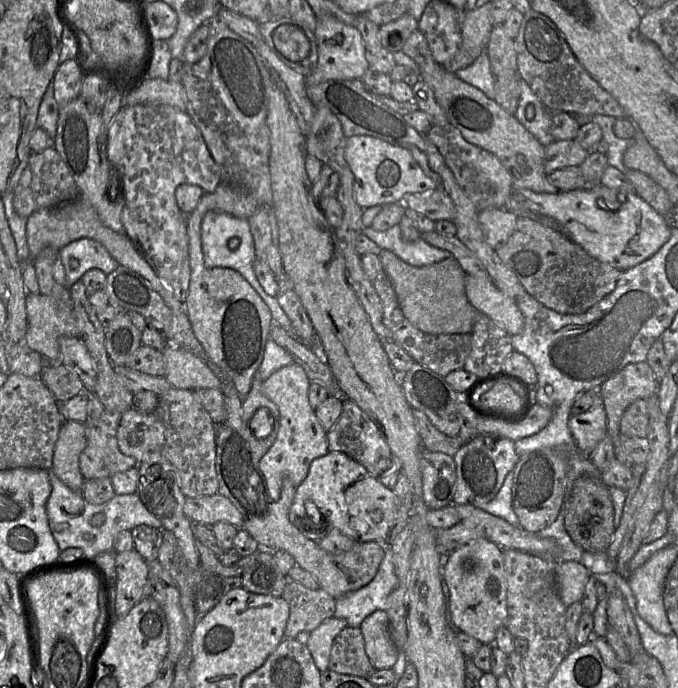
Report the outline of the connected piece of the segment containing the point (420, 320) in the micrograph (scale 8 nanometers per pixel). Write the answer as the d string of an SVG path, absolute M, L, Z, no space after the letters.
M381 250L378 257L404 316L414 327L428 334L471 333L478 311L466 295L466 272L453 256L420 267L404 262L389 250Z

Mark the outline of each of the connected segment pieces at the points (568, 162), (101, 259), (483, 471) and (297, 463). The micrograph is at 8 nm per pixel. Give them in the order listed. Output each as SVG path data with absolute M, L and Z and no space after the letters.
M575 139L554 141L545 146L544 170L550 175L561 168L580 166L588 154Z
M80 239L60 249L59 259L65 270L65 285L70 288L91 269L99 269L106 275L120 265L99 242Z
M478 435L461 446L453 456L456 464L456 482L452 498L455 505L472 505L482 509L498 493L506 475L514 469L519 457L515 443L508 438L495 438L490 435Z
M292 362L274 372L261 386L263 394L277 406L279 411L277 437L259 463L268 492L274 500L280 497L284 477L288 477L295 487L299 486L306 479L311 462L329 452L326 432L309 403L310 383L302 366Z

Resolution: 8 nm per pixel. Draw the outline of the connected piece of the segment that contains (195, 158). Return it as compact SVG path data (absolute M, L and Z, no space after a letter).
M148 103L122 107L106 130L106 154L124 193L121 221L125 234L175 297L185 304L190 281L187 216L178 208L175 191L180 185L190 184L199 186L204 193L213 193L221 183L219 168L200 131L187 112L170 105Z

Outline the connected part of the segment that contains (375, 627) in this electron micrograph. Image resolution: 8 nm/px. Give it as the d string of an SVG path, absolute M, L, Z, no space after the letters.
M384 610L374 611L361 622L360 630L365 653L374 669L391 669L400 651L391 640L387 613Z

